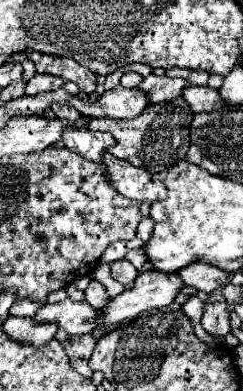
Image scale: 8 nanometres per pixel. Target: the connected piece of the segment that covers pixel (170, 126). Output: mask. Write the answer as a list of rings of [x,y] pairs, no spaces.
[[[177,98],[171,102],[151,104],[145,108],[145,112],[133,120],[103,120],[93,118],[87,128],[109,132],[115,138],[115,146],[111,146],[107,152],[115,158],[127,160],[129,164],[137,168],[145,168],[151,174],[165,172],[173,168],[173,164],[181,162],[185,158],[185,152],[189,148],[189,124],[193,120],[193,110],[189,108],[185,98]]]

